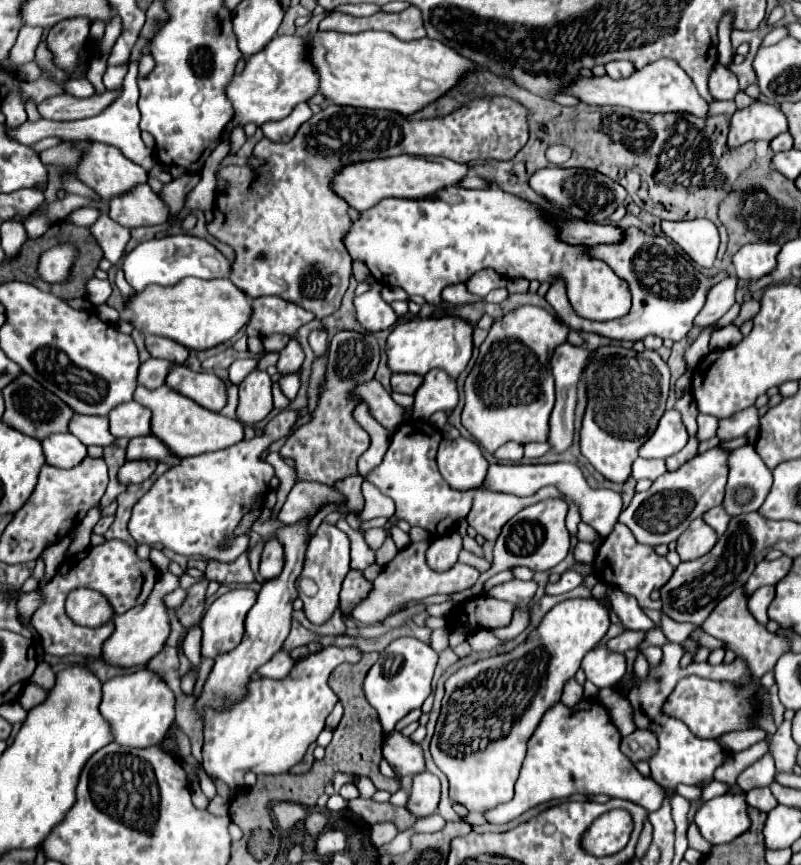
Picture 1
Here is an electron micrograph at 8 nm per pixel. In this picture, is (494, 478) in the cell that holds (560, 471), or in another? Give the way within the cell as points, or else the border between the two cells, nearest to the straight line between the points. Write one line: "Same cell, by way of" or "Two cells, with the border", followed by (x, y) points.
Same cell, by way of (549, 477), (508, 484)

